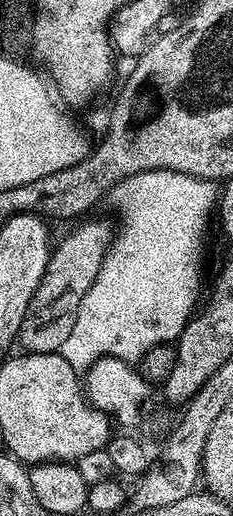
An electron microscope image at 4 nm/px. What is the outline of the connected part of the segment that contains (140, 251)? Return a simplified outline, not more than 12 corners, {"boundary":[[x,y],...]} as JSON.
{"boundary":[[150,169],[61,356],[138,362],[196,312],[217,185]]}

